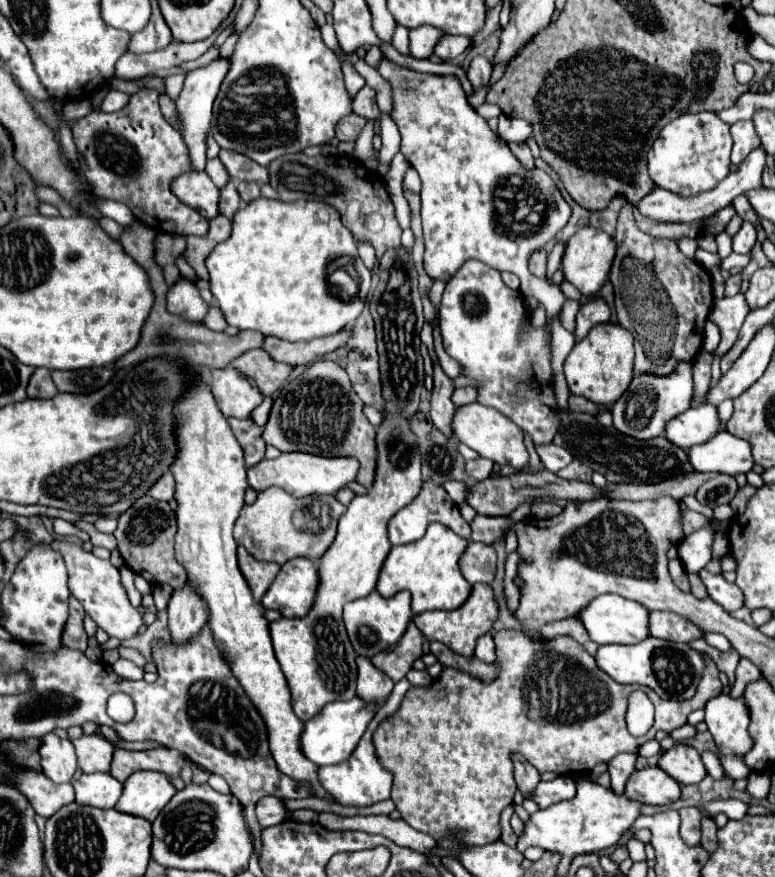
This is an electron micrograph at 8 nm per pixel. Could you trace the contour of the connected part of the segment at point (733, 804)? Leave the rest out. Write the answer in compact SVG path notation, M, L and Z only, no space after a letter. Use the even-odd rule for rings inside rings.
M718 798L718 800L712 800L712 802L704 802L700 808L706 810L706 814L710 818L714 818L718 814L726 814L732 820L740 820L748 812L748 804L742 802L742 800L736 800L736 798L726 798L726 800Z

